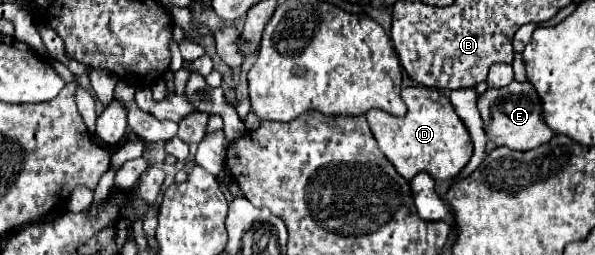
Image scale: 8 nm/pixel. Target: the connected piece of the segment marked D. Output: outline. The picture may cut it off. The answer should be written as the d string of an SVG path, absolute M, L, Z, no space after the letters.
M404 87L402 99L408 107L404 117L396 117L380 109L370 109L366 113L382 153L404 179L412 179L420 171L428 171L436 181L452 181L472 157L472 141L466 125L456 115L450 99L440 91L432 91L428 87Z

